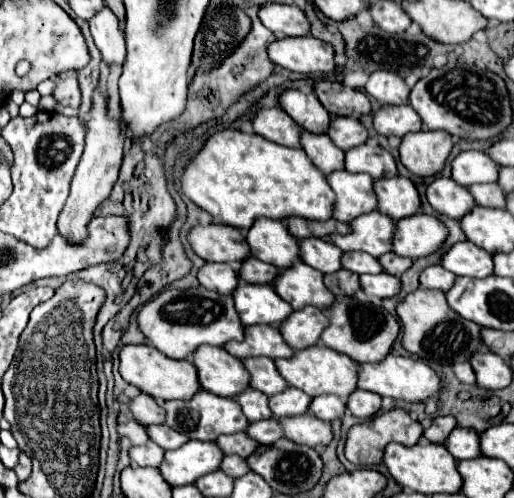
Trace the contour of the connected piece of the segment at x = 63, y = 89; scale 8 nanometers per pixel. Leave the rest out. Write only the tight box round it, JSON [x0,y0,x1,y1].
[53,78,81,108]

